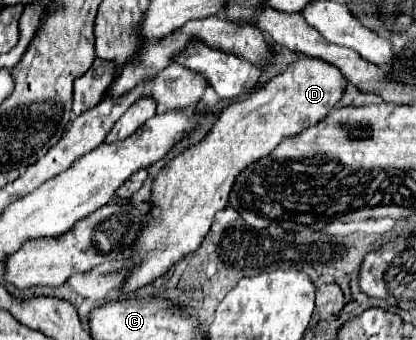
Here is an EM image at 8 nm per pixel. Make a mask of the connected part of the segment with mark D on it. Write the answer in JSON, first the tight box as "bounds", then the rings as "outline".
{"bounds":[123,57,347,293],"outline":[[[303,57],[291,63],[283,73],[267,81],[263,87],[227,105],[217,117],[211,131],[197,143],[171,159],[169,167],[157,177],[153,185],[151,205],[161,209],[159,219],[143,225],[137,235],[133,257],[129,267],[137,265],[137,271],[123,283],[123,291],[131,293],[167,273],[171,263],[179,261],[187,253],[199,249],[207,235],[213,217],[227,205],[233,179],[245,169],[245,165],[269,155],[277,143],[285,137],[293,137],[299,131],[317,125],[343,97],[347,87],[345,77],[321,59]]]}

